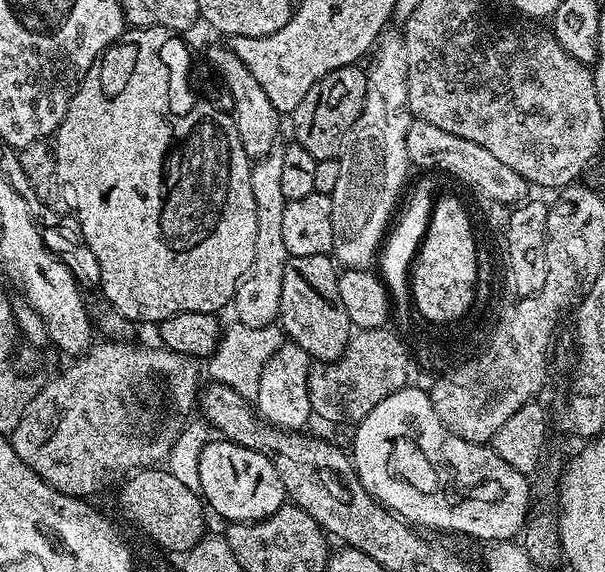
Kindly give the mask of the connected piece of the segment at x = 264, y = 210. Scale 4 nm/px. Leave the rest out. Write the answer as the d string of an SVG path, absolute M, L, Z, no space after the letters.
M281 153L268 154L257 159L250 167L252 196L256 196L256 256L252 268L234 293L234 318L248 327L262 328L278 322L280 288L284 288L284 264L288 257L284 248L284 208L286 197L280 188Z

